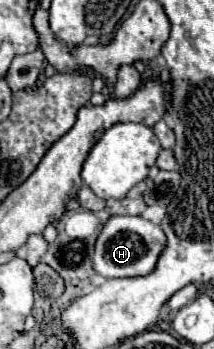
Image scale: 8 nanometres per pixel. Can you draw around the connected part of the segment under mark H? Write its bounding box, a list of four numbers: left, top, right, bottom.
[93,216,165,278]

